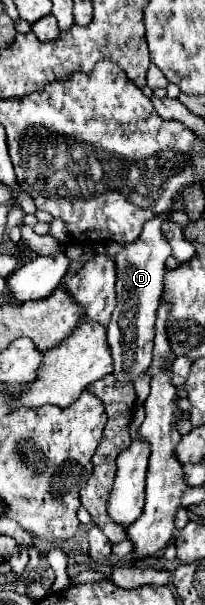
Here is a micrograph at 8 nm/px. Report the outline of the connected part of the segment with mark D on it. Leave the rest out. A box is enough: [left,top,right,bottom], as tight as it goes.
[108,196,184,382]

